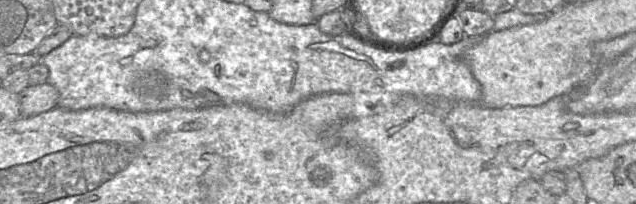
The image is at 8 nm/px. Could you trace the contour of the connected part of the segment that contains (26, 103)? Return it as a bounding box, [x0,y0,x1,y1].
[19,82,58,117]

